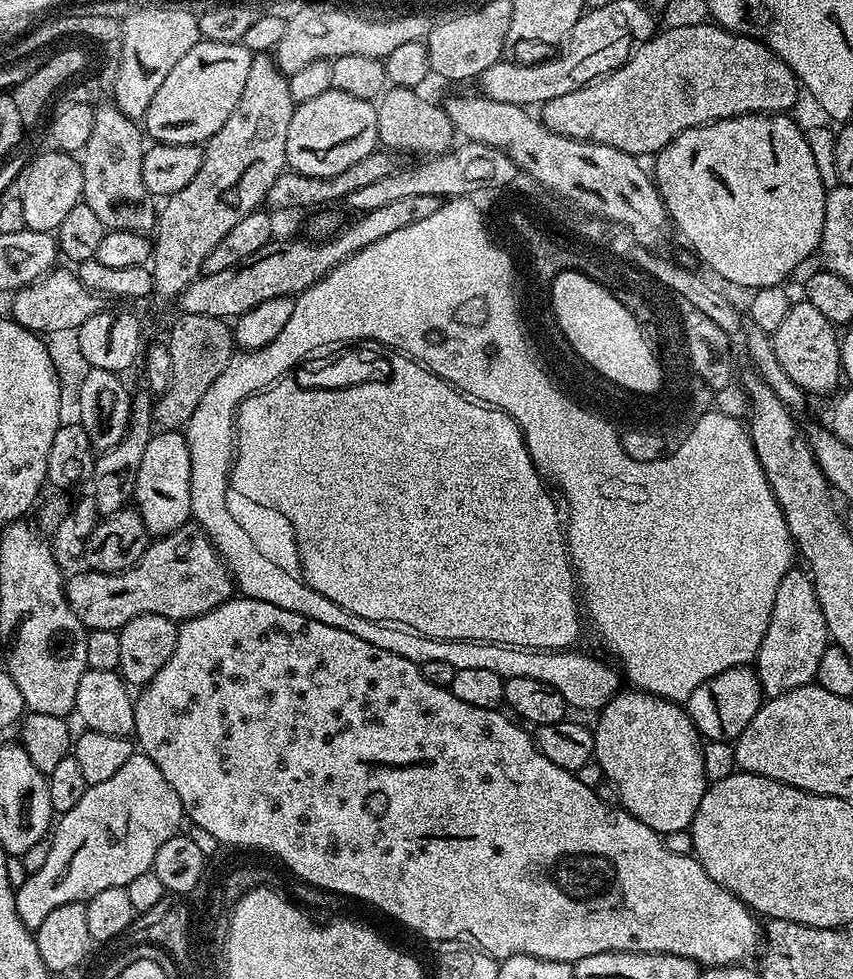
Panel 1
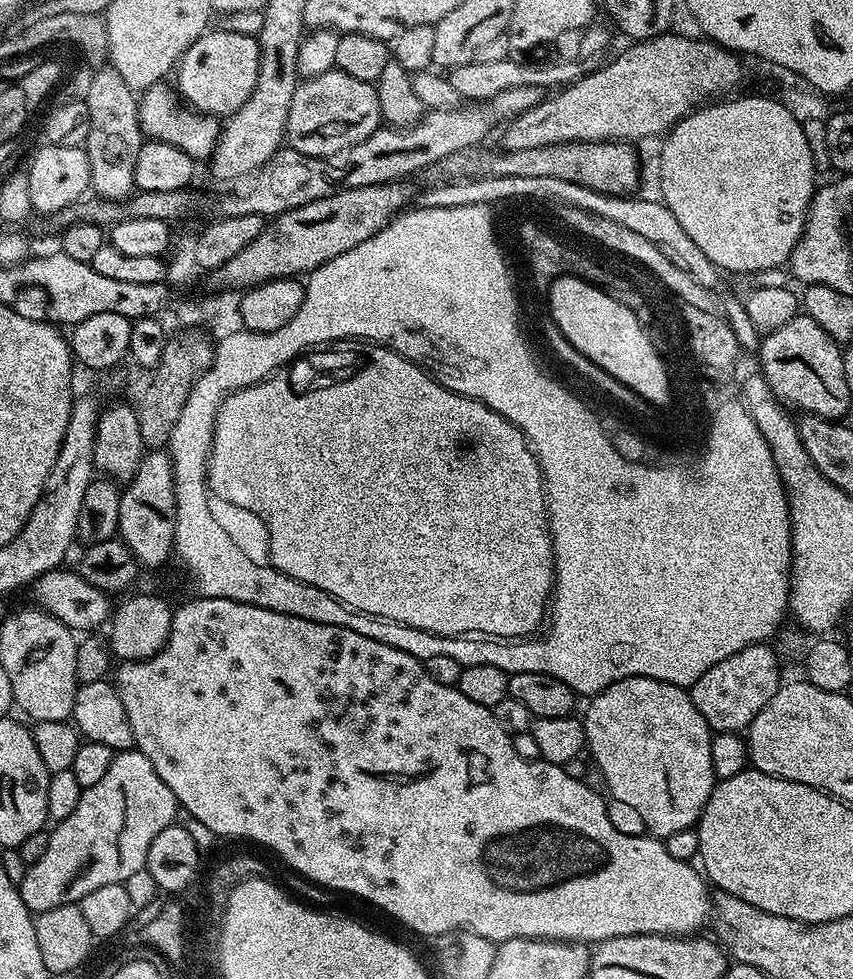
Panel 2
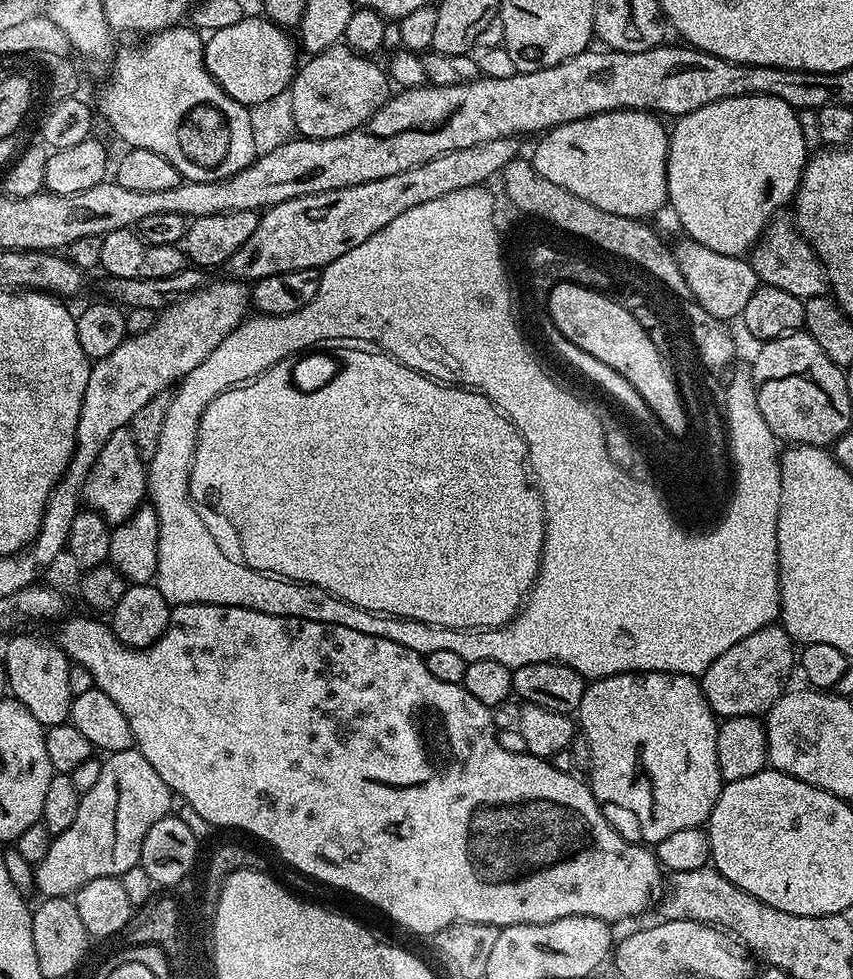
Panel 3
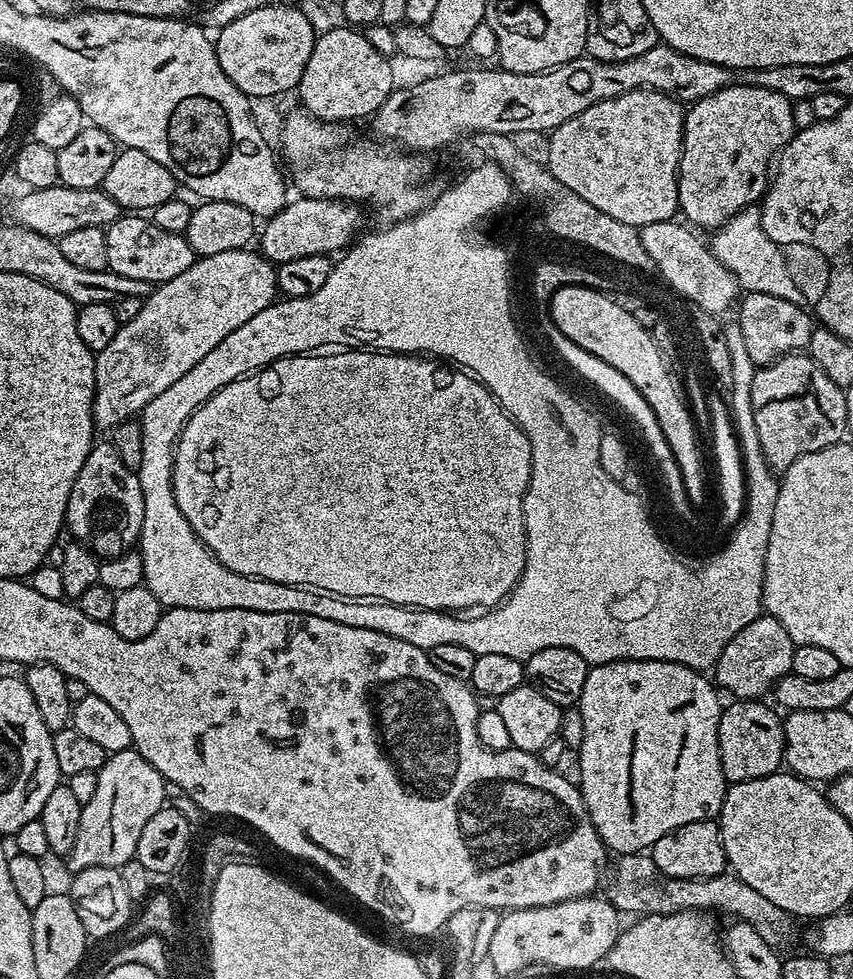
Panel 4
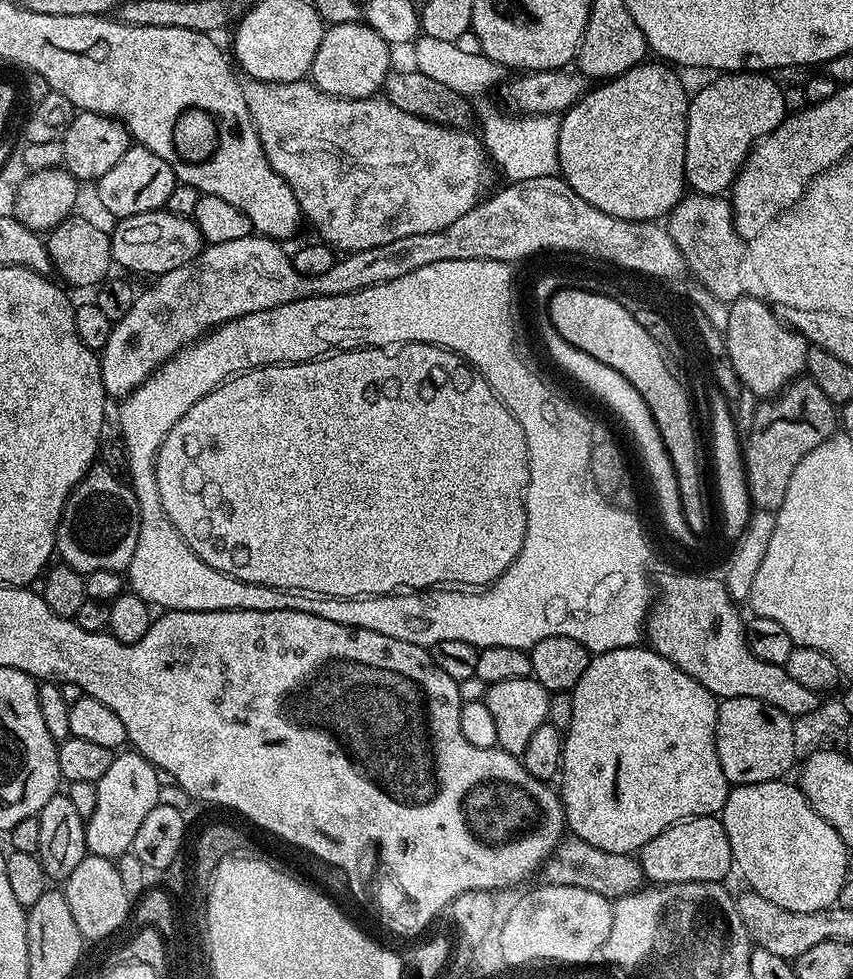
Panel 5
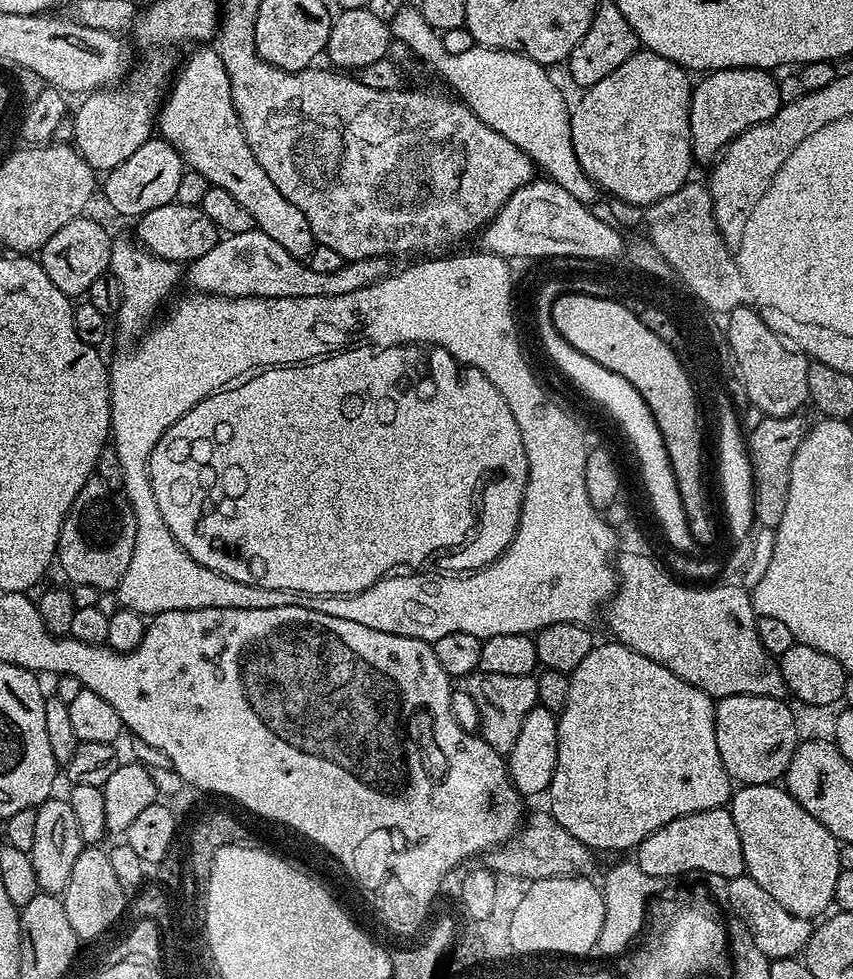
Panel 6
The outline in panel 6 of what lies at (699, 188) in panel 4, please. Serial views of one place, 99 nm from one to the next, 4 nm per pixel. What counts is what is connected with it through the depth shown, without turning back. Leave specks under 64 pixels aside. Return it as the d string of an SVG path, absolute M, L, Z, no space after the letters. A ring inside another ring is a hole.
M723 68L707 73L695 81L692 89L690 138L693 157L697 161L715 161L730 141L755 124L773 120L781 106L778 80L771 71L763 68Z

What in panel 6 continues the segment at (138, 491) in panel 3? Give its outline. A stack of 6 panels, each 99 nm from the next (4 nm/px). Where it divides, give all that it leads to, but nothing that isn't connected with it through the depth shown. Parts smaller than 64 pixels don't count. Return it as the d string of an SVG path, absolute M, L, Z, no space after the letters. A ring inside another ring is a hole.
M100 479L88 480L78 490L60 531L58 568L60 564L73 585L94 586L101 594L111 593L122 582L130 558L134 558L135 533L134 510L130 510L128 499Z

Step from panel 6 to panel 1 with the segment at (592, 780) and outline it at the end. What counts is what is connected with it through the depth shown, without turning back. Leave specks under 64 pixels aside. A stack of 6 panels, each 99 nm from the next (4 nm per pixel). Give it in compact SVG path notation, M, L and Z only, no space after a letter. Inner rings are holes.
M624 690L617 691L616 695L599 709L598 715L600 716L594 723L594 731L592 737L594 738L594 746L596 751L594 759L602 766L605 777L610 781L613 787L616 788L620 795L620 804L623 811L629 812L634 818L638 818L646 826L650 826L656 832L667 834L674 830L685 830L691 825L694 814L698 810L698 802L702 802L702 794L707 790L709 783L704 773L702 766L702 750L704 749L700 731L694 726L692 719L688 717L687 711L677 701L663 700L661 696L655 696L649 692L642 692L639 690Z

